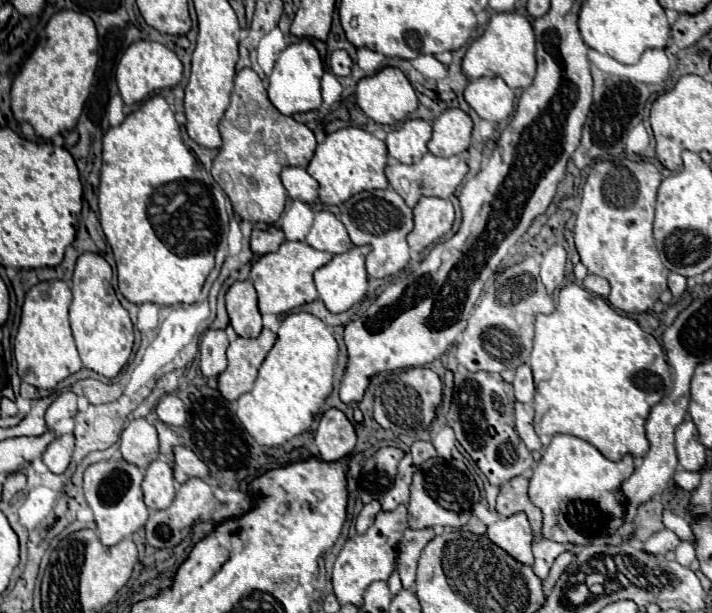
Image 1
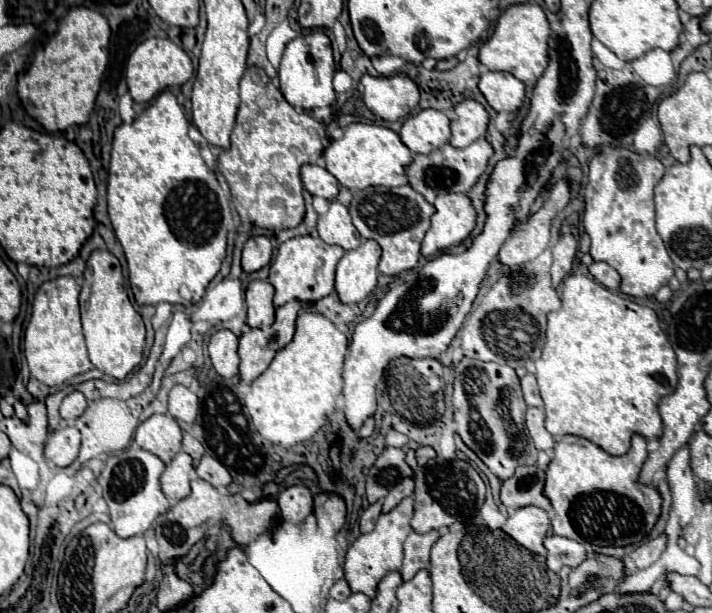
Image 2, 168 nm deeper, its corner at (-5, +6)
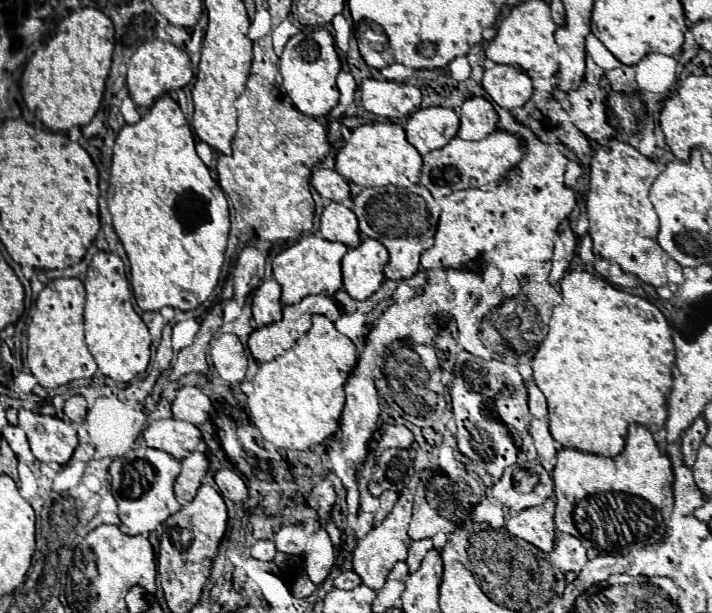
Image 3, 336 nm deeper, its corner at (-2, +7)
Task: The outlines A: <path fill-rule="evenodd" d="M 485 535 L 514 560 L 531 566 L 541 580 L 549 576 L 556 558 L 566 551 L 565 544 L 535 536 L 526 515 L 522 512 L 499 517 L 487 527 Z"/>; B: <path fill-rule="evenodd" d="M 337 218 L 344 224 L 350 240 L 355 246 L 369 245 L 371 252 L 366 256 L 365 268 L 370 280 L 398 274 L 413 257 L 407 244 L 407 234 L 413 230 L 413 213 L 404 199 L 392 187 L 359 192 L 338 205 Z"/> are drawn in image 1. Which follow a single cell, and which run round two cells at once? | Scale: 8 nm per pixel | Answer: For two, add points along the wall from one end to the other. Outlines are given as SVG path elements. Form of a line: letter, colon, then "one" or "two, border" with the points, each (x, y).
A: two, border (536, 536), (530, 547), (533, 555), (532, 566)
B: one

